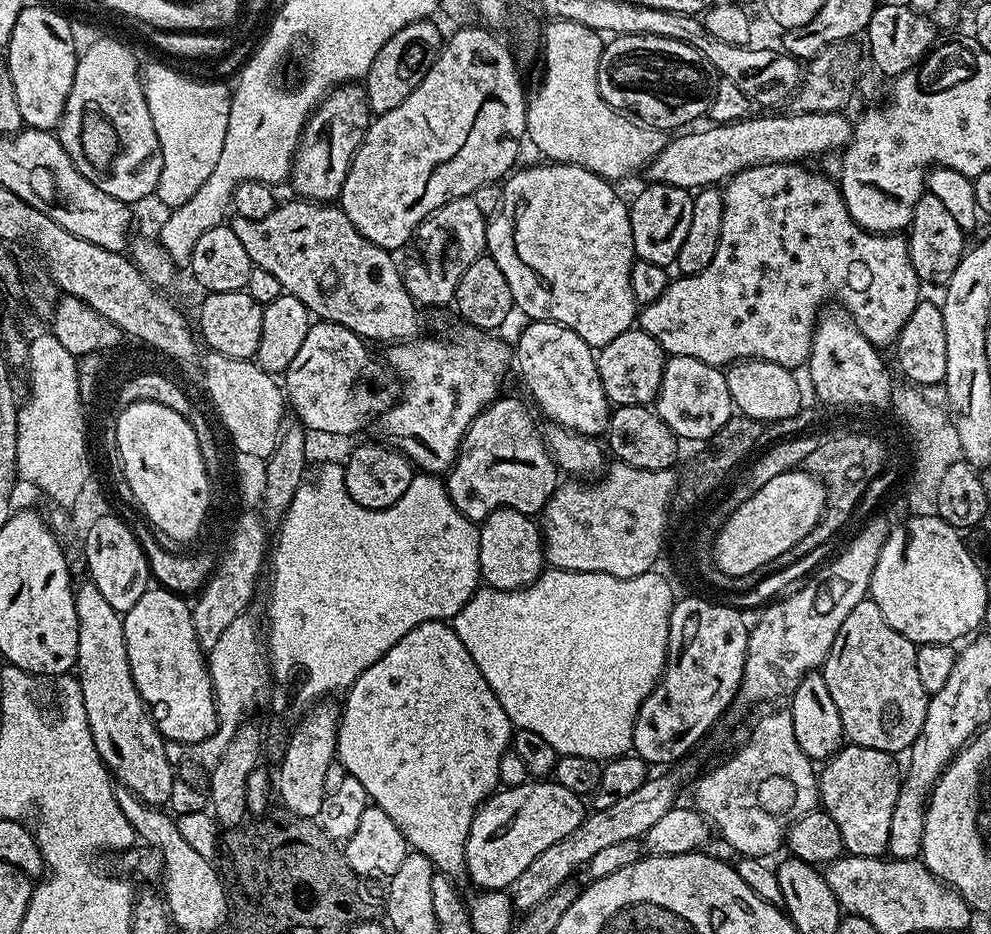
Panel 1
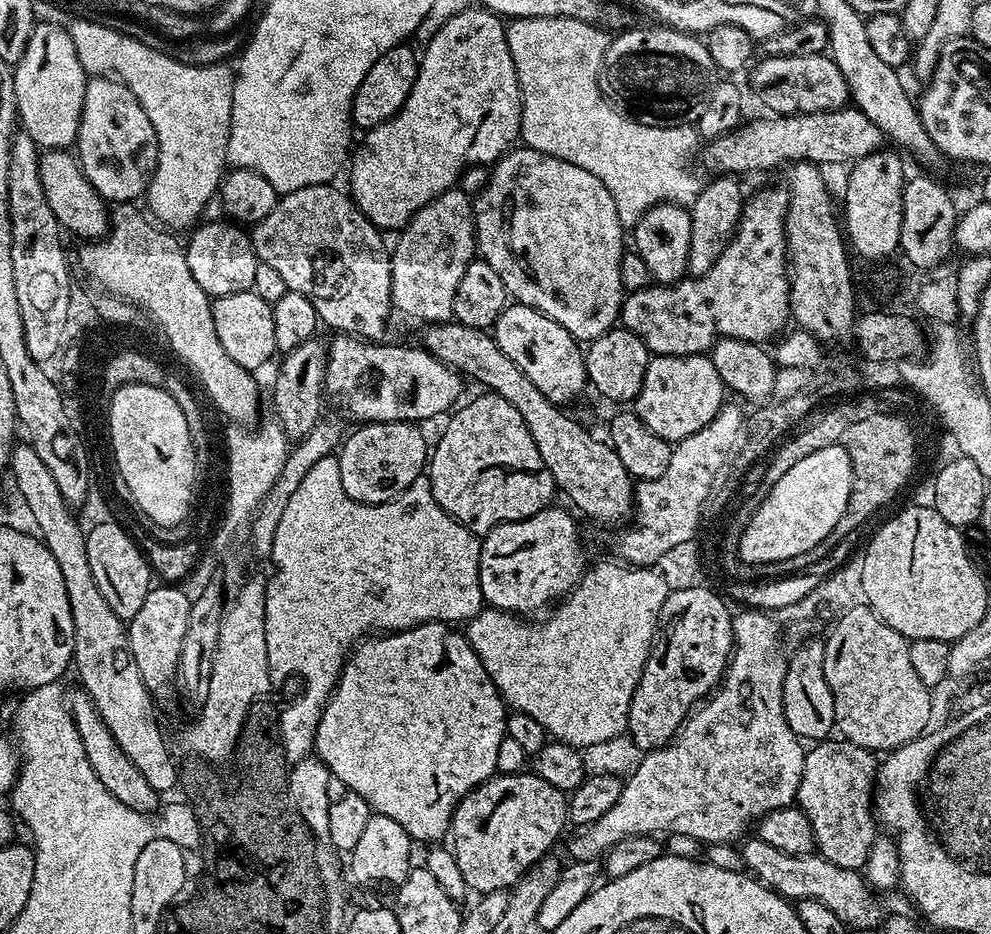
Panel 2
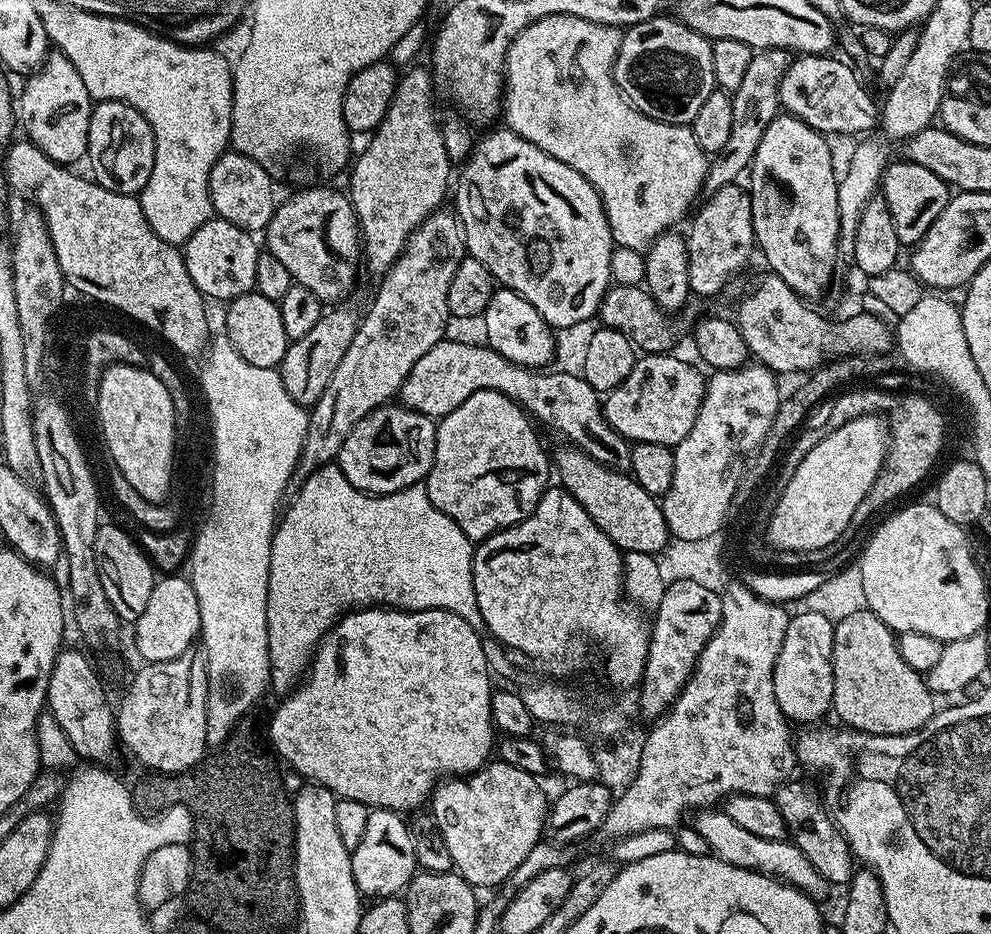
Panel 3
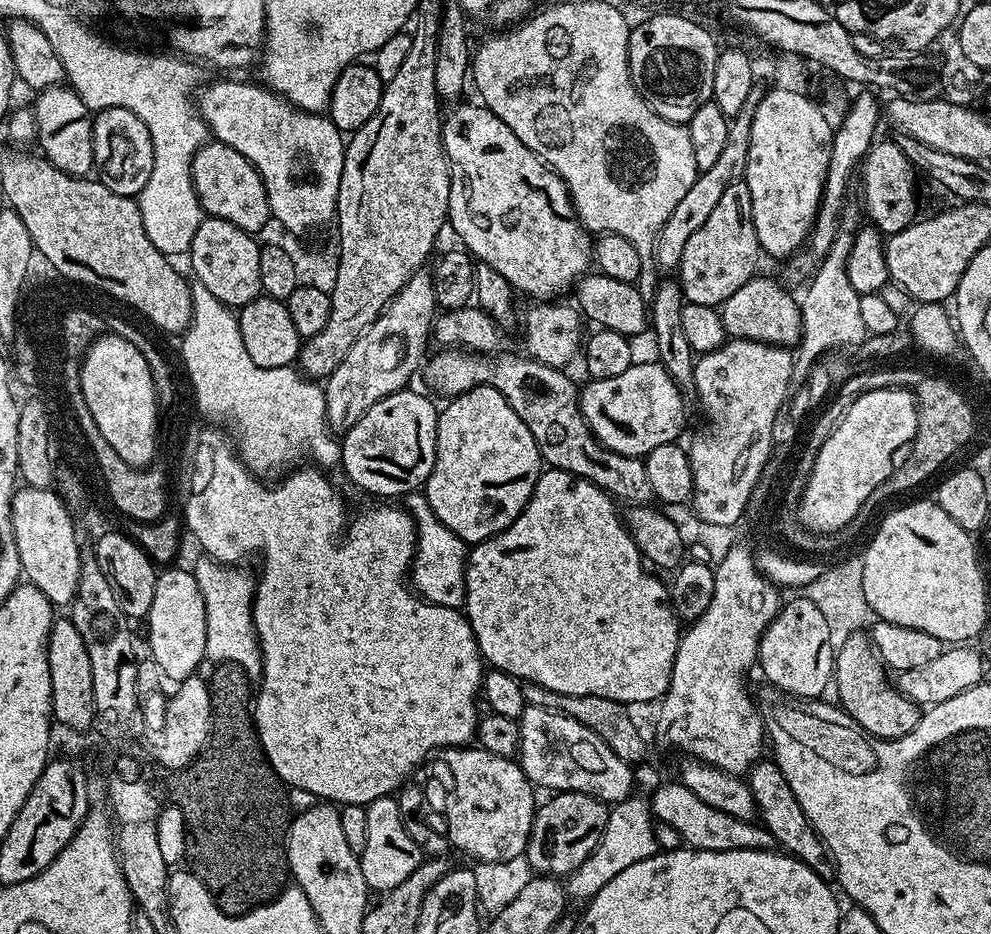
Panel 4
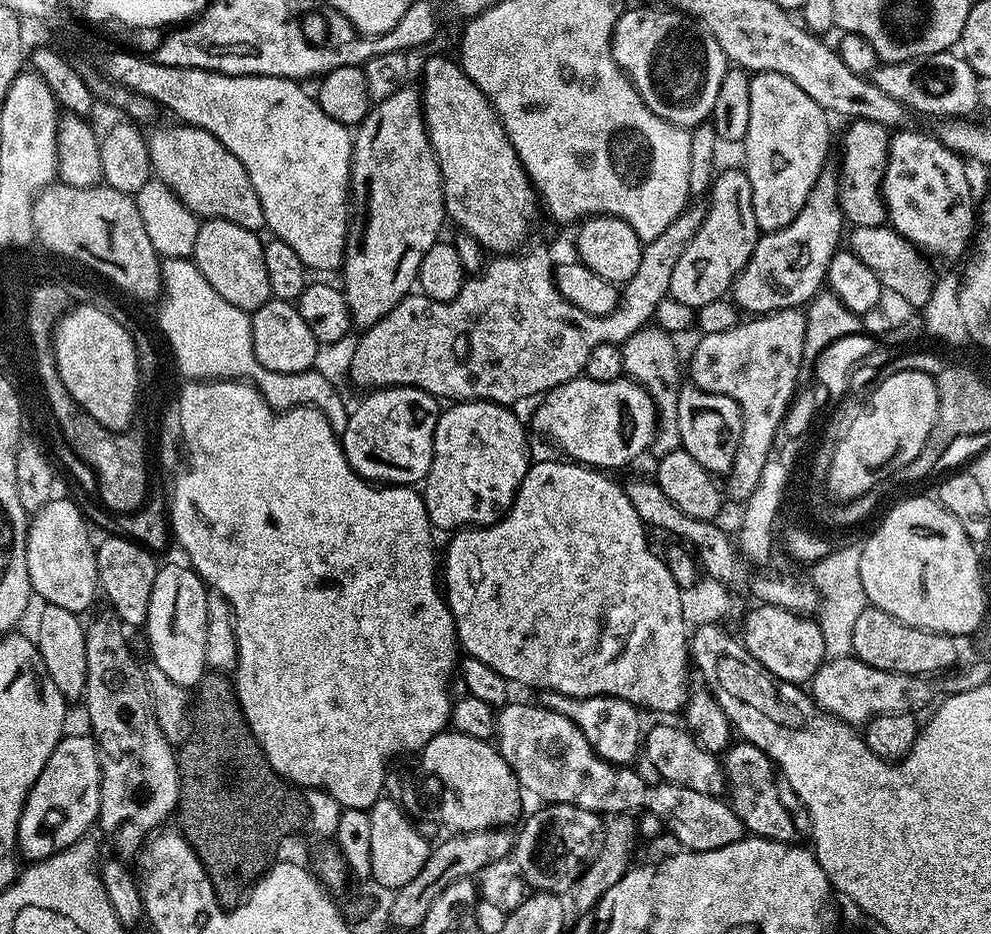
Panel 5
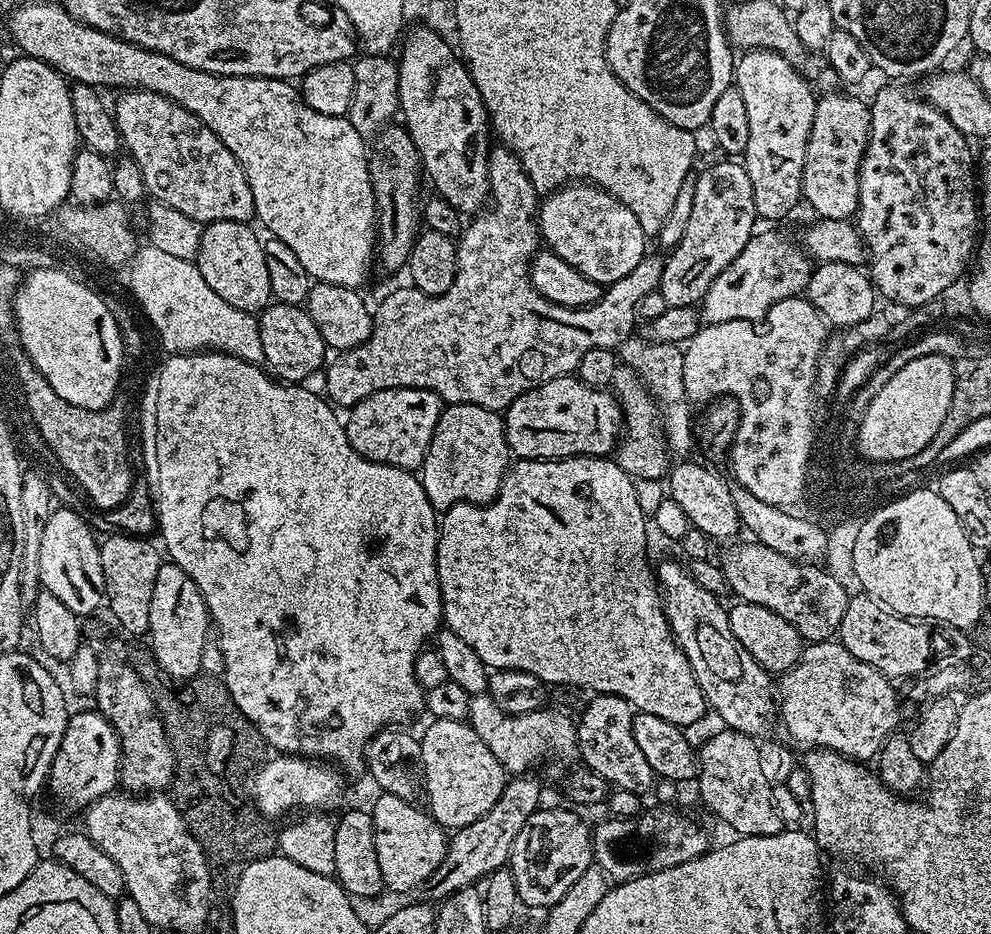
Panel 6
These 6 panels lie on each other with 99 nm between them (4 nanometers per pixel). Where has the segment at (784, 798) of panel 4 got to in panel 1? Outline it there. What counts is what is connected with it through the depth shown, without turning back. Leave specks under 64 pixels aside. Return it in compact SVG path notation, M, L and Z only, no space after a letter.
M848 742L838 749L833 756L823 761L818 772L818 800L823 811L834 818L838 826L838 834L842 834L844 852L850 856L883 857L888 850L890 838L890 814L894 814L894 806L898 802L898 794L902 783L902 768L896 765L897 757L891 752L870 750L870 746L858 746Z

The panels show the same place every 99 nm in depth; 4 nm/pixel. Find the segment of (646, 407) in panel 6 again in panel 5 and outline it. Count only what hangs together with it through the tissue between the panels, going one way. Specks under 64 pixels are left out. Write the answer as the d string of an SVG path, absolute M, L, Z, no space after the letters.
M649 324L645 328L640 328L627 339L626 343L621 345L625 375L643 385L656 404L657 427L651 451L658 458L681 447L678 430L678 394L682 377L680 377L680 366L674 340L675 337L671 333L659 326Z

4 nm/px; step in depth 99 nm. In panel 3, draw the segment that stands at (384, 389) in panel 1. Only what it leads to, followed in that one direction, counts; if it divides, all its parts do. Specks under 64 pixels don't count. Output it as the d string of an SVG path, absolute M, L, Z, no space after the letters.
M445 338L430 346L430 350L414 362L414 370L410 370L400 388L398 396L403 407L439 418L462 406L470 394L478 394L478 390L494 390L519 404L537 425L545 424L564 439L561 441L581 448L587 456L602 462L602 466L615 472L629 471L632 453L629 441L619 436L606 422L601 397L587 384L583 375L575 371L548 372L552 370L523 368L493 348L480 344Z

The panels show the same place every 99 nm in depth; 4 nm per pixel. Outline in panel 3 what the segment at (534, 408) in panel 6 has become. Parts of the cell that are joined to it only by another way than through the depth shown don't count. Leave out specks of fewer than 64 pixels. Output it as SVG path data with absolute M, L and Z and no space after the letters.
M644 354L630 370L626 382L603 397L602 407L606 422L629 442L658 442L672 448L694 426L704 397L705 373L673 354Z

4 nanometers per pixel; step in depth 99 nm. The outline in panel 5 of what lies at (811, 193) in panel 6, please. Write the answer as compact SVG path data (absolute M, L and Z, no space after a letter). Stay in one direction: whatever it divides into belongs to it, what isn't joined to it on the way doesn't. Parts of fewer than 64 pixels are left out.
M852 120L844 132L844 149L840 152L838 167L838 199L844 212L844 219L849 225L881 226L886 220L884 203L884 176L888 173L889 129L878 122Z

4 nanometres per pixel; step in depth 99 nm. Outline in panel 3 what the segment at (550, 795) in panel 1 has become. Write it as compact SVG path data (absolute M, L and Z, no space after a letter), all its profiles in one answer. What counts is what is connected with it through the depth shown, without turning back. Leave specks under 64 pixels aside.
M489 762L476 772L437 783L430 797L431 819L450 850L453 869L473 888L503 885L518 870L526 854L541 843L550 800L544 797L540 783L526 770L503 762Z

